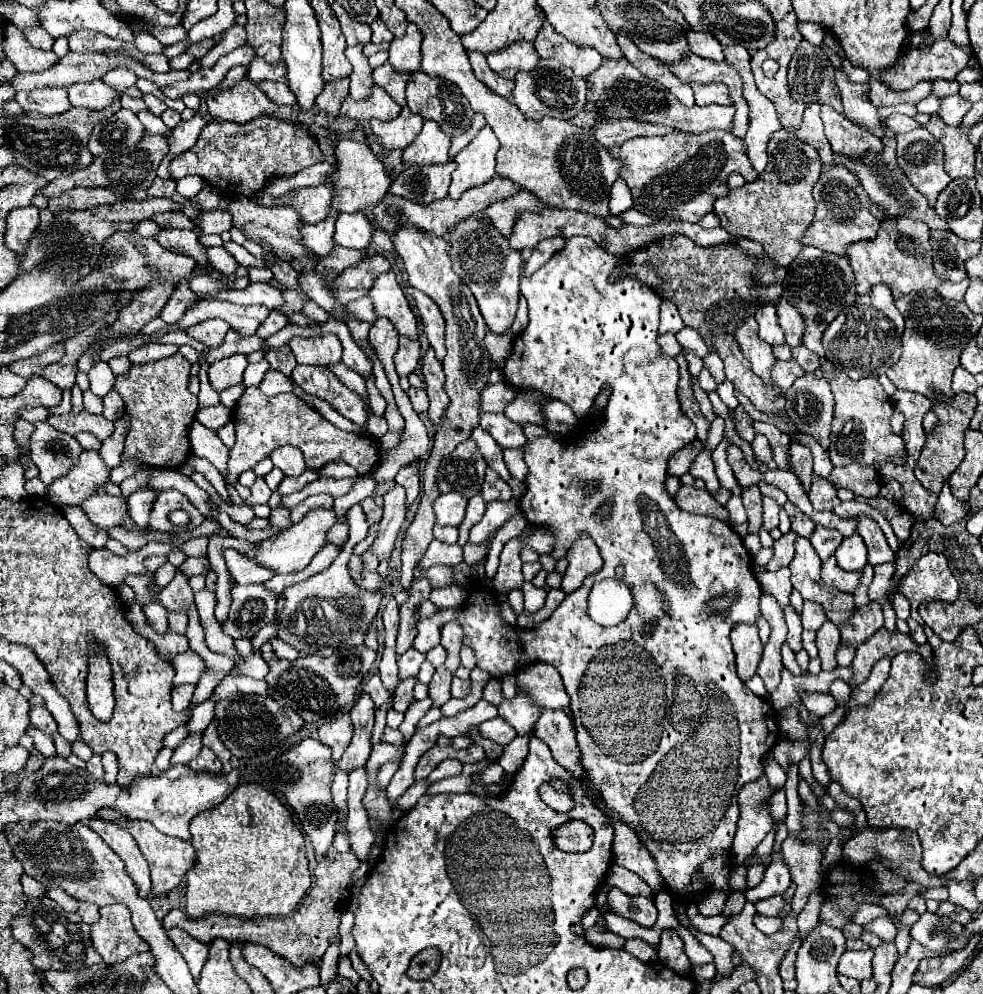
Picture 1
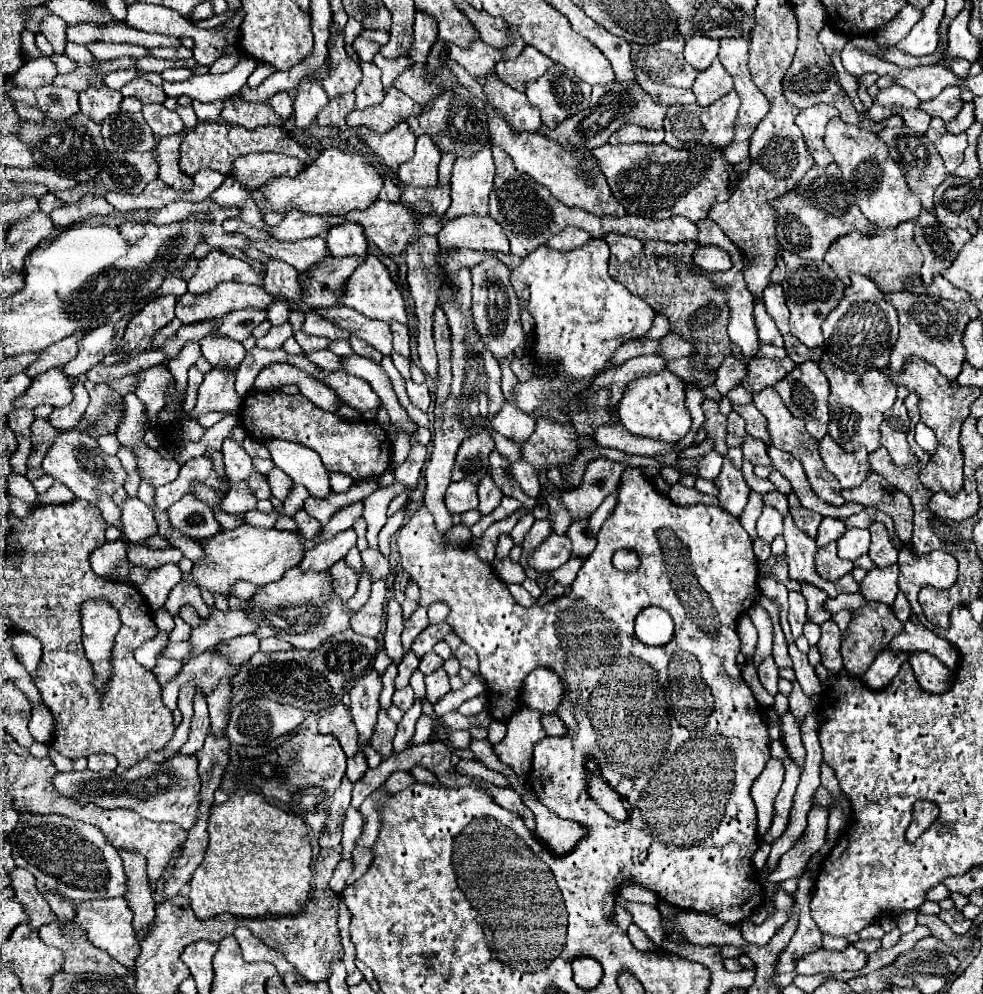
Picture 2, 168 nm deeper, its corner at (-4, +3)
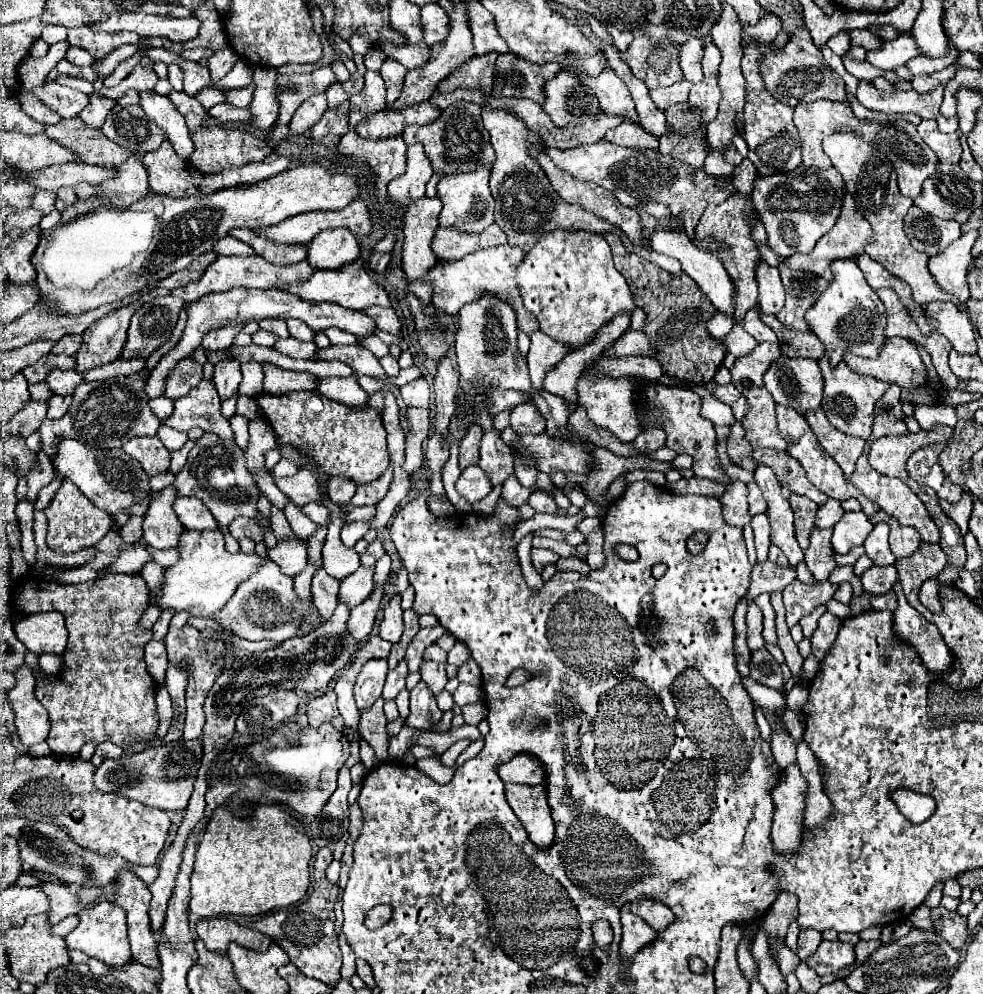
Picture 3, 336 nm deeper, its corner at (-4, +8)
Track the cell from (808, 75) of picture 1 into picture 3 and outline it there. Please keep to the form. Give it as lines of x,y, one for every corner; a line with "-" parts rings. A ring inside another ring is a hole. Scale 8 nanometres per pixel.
762,14
760,22
756,26
744,26
742,30
742,40
744,38
752,38
752,42
756,42
760,46
760,74
764,78
764,86
768,88
768,92
782,104
788,106
798,106
798,104
808,104
820,98
826,100
840,100
844,104
848,104
846,100
846,90
844,90
844,80
824,62
822,52
814,46
810,34
806,28
796,30
796,34
792,36
792,40
782,48
776,50
772,48
777,34
781,31
782,22
778,16
770,16
770,14

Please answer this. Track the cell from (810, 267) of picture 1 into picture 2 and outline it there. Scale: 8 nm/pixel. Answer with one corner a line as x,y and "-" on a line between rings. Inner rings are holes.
790,251
782,253
786,263
786,279
782,281
786,305
790,309
790,333
796,335
808,347
824,347
822,337
822,321
844,297
844,283
836,277
828,263
812,263
812,259
800,259
800,255
792,255

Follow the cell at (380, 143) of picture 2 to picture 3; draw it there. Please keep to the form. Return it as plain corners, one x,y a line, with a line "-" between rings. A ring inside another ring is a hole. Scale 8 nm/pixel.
348,130
338,144
338,152
338,156
346,156
370,166
372,174
376,176
376,198
384,206
388,182
406,170
406,144
402,136
374,142
360,138
354,130

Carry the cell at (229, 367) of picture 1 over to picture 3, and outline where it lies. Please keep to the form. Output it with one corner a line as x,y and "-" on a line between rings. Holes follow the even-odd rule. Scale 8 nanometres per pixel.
202,380
186,396
176,398
172,414
162,424
180,432
202,428
204,432
213,432
220,438
234,438
228,418
220,412
220,396
208,380

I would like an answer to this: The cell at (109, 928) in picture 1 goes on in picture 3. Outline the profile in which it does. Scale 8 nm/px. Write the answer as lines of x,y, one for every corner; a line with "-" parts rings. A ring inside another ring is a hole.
100,902
100,904
96,904
96,908
84,910
80,914
78,928
74,928
64,940
66,940
66,946
70,950
80,950
80,952
84,952
92,958
98,958
104,964
116,968
116,966
124,966
124,962
132,960
126,932
128,932
126,912
120,906
112,904
112,902

